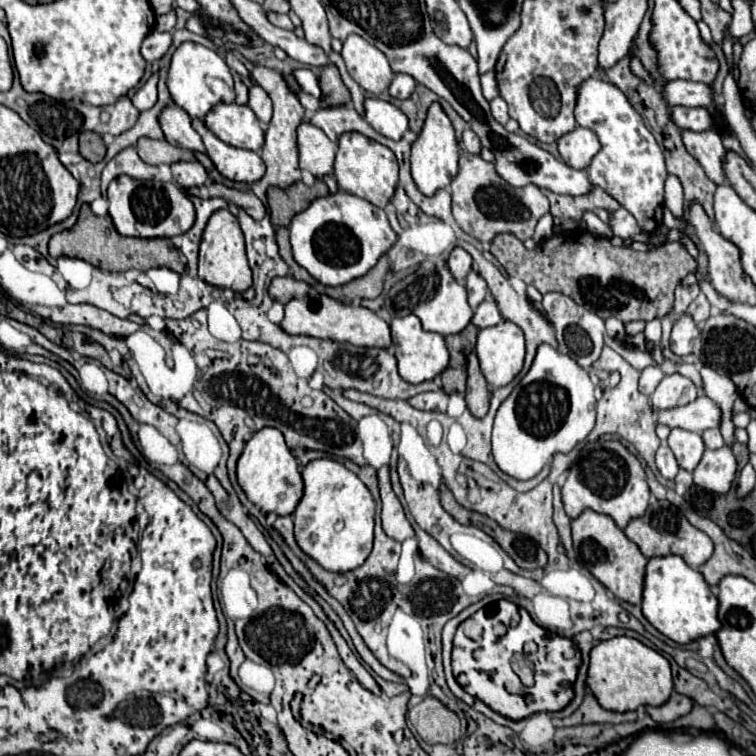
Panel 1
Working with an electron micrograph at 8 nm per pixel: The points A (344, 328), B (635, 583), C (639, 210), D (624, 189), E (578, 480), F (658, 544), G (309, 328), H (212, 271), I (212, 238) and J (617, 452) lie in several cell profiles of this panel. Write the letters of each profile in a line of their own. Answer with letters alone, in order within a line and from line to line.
A G
B
C D
E J
F
H I

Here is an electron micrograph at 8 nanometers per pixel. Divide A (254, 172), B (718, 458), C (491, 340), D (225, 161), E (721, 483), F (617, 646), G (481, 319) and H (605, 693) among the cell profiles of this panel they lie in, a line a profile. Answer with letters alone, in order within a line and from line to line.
A D
B E
C
F H
G

